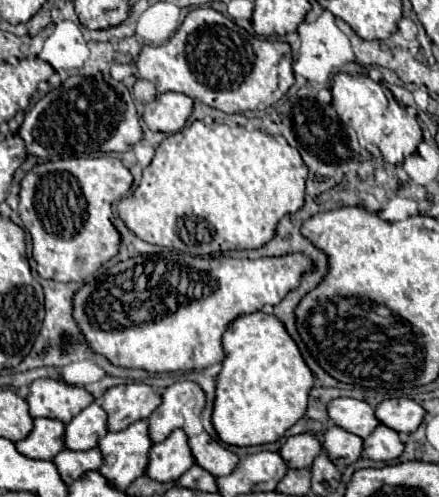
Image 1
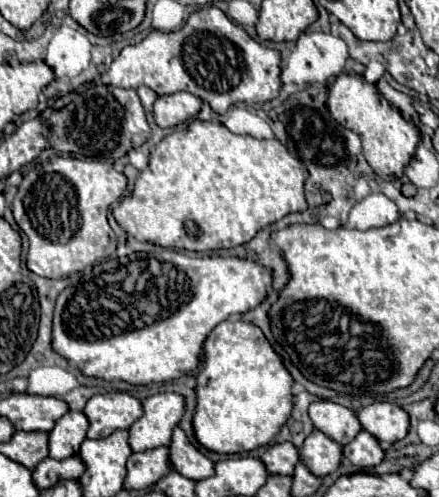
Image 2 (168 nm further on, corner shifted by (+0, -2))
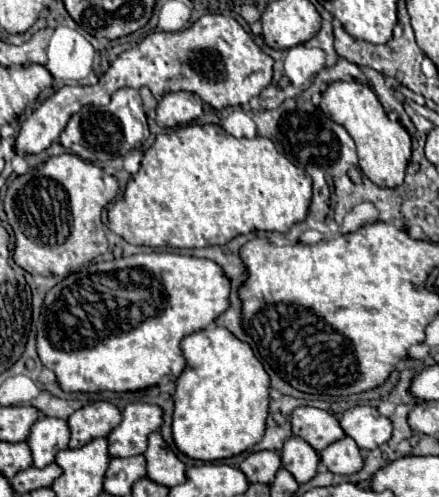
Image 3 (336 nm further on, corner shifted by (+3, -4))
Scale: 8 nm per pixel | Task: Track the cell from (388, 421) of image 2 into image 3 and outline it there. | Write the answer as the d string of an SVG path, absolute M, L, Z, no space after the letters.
M354 406L344 412L340 418L340 426L344 428L346 436L354 438L362 450L374 450L390 440L392 436L392 422L390 418L382 416L372 406Z

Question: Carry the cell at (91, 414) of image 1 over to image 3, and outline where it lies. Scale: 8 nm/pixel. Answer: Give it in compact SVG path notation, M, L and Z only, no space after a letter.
M40 418L26 440L32 450L32 460L36 468L44 468L54 462L60 450L68 448L70 426L62 418Z

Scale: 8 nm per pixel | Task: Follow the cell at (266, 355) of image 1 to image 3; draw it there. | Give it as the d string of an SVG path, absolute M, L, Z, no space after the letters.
M212 324L182 340L186 368L176 382L172 434L180 452L194 460L224 460L256 446L266 428L270 376L248 342Z

